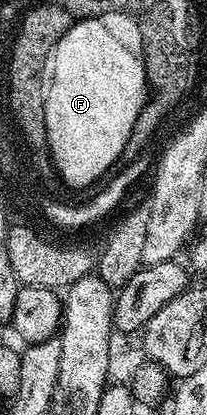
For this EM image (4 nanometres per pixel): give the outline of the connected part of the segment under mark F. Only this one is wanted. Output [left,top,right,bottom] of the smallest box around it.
[44,18,149,186]

